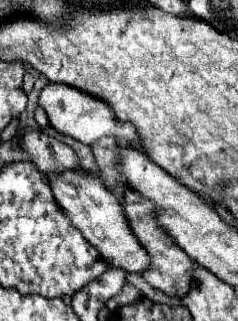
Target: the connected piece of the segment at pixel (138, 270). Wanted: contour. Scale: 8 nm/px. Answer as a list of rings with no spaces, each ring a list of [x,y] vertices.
[[[64,172],[64,174],[48,174],[52,192],[56,202],[62,206],[64,214],[70,218],[70,222],[82,232],[82,236],[104,256],[104,260],[114,266],[122,268],[124,272],[134,272],[134,274],[144,274],[150,268],[150,256],[144,250],[144,246],[138,242],[134,236],[128,216],[122,210],[120,200],[108,192],[98,176],[92,176],[88,172]]]

